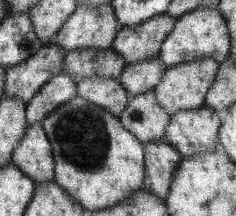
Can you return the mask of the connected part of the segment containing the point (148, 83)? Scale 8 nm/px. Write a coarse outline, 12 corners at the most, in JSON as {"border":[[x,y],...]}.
{"border":[[157,56],[125,65],[117,80],[131,97],[153,90],[165,67]]}

